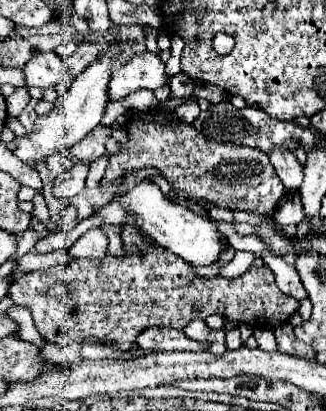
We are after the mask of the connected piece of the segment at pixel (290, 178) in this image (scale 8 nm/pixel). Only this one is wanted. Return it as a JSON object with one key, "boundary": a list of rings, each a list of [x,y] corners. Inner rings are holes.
{"boundary":[[[276,148],[270,154],[270,162],[274,164],[286,192],[296,192],[302,184],[302,164],[296,160],[296,156],[286,148]]]}

